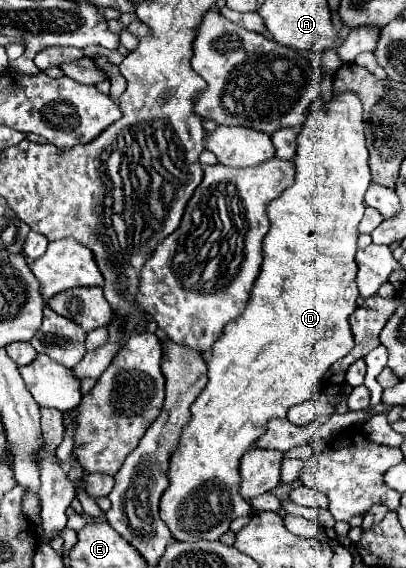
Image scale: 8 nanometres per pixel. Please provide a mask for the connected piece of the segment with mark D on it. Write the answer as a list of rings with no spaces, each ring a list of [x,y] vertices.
[[[345,92],[341,96],[333,96],[333,100],[329,104],[323,104],[321,100],[317,100],[309,112],[309,118],[303,126],[303,130],[297,136],[297,154],[295,154],[295,184],[291,188],[287,188],[279,198],[275,198],[269,206],[267,206],[267,216],[271,220],[271,228],[263,240],[263,262],[261,262],[261,270],[259,276],[255,280],[255,286],[251,290],[251,298],[249,304],[245,308],[245,312],[229,322],[221,334],[221,338],[213,344],[211,350],[211,358],[209,358],[209,382],[203,390],[203,394],[193,402],[191,406],[191,422],[187,424],[187,430],[183,430],[183,438],[179,442],[179,450],[175,450],[175,454],[171,456],[171,470],[169,470],[169,480],[171,486],[163,492],[161,498],[161,518],[167,524],[167,528],[171,530],[171,534],[177,540],[183,542],[195,542],[195,540],[219,540],[221,534],[225,534],[229,530],[231,520],[239,518],[239,516],[249,516],[251,514],[251,506],[247,500],[239,498],[239,460],[241,456],[253,446],[255,438],[259,438],[265,430],[267,420],[271,418],[285,418],[291,406],[297,406],[305,400],[309,400],[315,390],[321,386],[325,372],[331,368],[333,362],[345,358],[355,342],[353,342],[353,332],[351,332],[351,324],[349,324],[349,316],[359,308],[357,306],[357,298],[359,298],[359,288],[355,282],[357,276],[357,262],[355,262],[355,254],[357,254],[357,226],[363,218],[365,212],[365,192],[371,184],[371,170],[369,170],[369,152],[367,152],[367,144],[365,144],[365,128],[363,128],[363,108],[361,102],[355,94]]]

